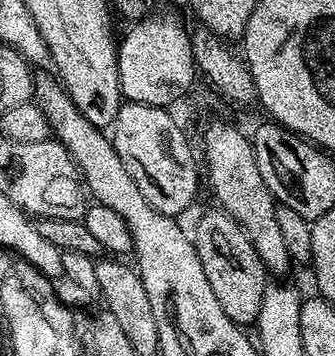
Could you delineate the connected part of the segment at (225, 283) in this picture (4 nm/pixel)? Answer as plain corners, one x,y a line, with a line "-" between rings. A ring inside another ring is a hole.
213,207
198,221
198,226
192,229
192,240
196,247
196,255
200,255
200,267
204,267
204,275
208,278
208,284
212,286
212,295
216,295
216,300
220,302
220,307
224,307
224,315
232,319
235,325
250,327
255,324
260,315
260,303
264,303
264,291
268,284
268,274
264,267
260,255
256,255
256,247
252,247
252,239
228,215
221,207

